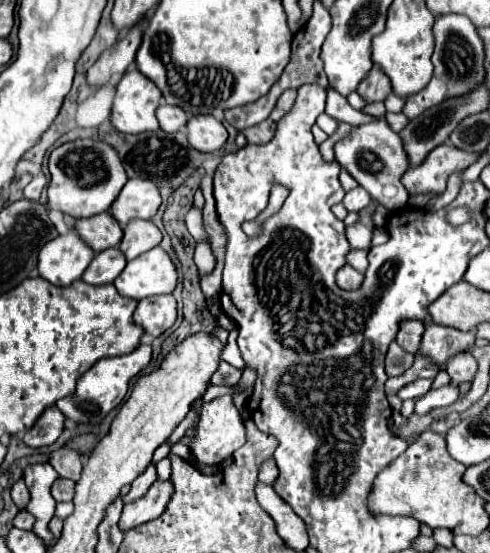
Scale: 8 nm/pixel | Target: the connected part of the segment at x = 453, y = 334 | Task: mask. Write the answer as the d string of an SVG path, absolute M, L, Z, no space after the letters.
M426 320L426 332L422 336L422 346L418 354L430 358L436 366L444 368L454 354L462 354L474 348L474 332L462 332L446 326L438 326Z

